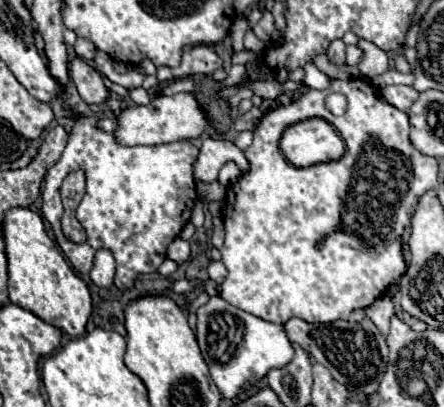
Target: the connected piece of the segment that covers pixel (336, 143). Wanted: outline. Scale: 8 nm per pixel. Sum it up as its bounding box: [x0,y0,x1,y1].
[281,118,345,166]

